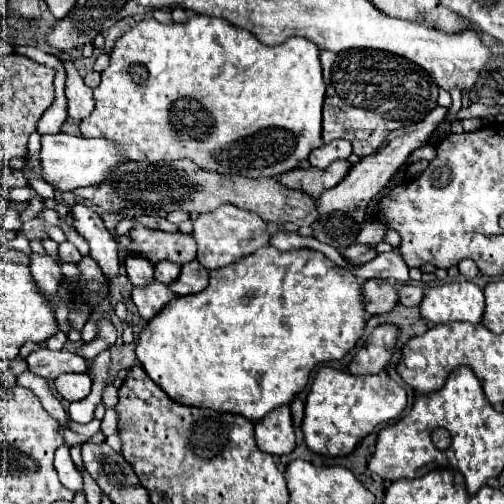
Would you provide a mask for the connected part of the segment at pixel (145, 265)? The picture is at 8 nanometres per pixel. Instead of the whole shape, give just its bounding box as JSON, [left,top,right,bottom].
[126,253,154,287]

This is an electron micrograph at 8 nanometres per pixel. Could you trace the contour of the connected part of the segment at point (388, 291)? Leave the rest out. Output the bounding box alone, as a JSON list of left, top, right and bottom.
[362,279,398,315]

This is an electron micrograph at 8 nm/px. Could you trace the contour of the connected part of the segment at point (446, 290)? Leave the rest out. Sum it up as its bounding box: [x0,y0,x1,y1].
[420,281,484,323]

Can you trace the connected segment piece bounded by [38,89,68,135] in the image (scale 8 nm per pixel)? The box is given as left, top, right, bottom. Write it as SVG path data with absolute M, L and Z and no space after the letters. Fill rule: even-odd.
M64 89L56 91L56 99L54 105L50 105L50 109L42 115L40 123L38 123L38 133L46 135L46 133L60 133L60 125L66 121L68 117L68 103Z

